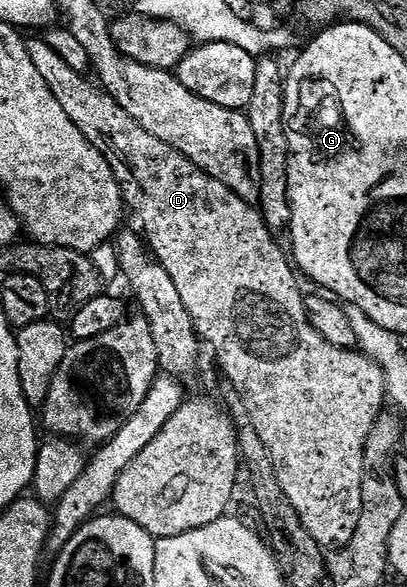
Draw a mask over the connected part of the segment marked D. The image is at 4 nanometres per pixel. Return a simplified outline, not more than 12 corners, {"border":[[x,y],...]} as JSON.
{"border":[[40,36],[311,539],[359,527],[385,372],[257,205]]}

